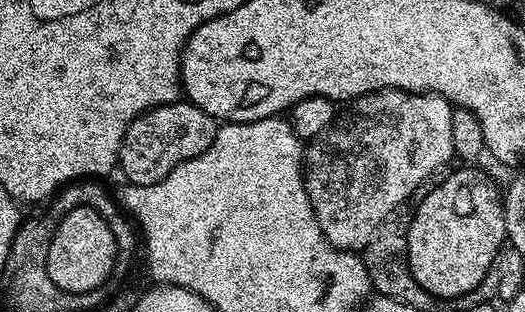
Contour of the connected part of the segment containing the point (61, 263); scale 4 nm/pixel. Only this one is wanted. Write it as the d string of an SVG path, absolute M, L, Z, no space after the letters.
M77 208L65 213L49 241L49 277L65 293L89 293L111 277L115 261L113 229L91 208Z

